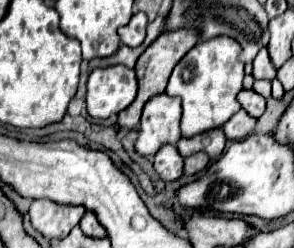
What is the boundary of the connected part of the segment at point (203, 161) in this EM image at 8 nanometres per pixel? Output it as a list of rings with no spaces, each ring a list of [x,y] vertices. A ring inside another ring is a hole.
[[[202,152],[188,156],[188,158],[184,158],[184,174],[196,174],[196,172],[204,170],[208,166],[208,162],[210,162],[210,158]]]

